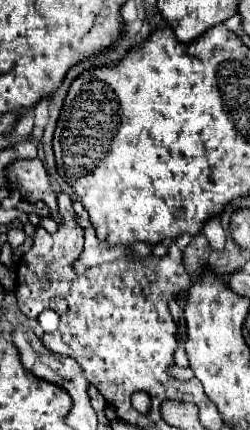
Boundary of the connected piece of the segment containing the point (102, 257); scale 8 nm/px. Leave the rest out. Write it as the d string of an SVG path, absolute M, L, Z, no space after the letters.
M85 229L85 249L81 253L81 259L77 259L75 263L75 271L81 273L93 265L101 265L101 263L113 261L123 255L129 257L131 249L129 247L109 247L109 243L99 243L95 231Z

